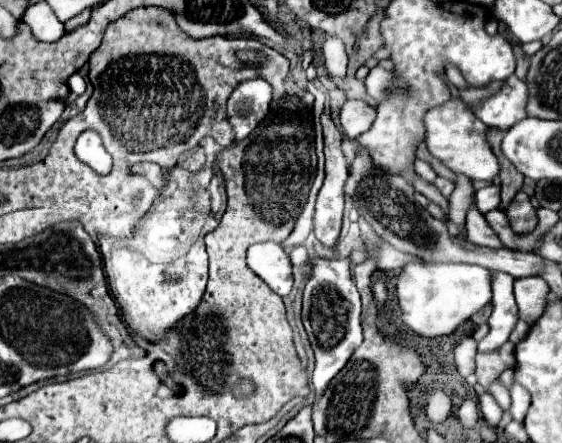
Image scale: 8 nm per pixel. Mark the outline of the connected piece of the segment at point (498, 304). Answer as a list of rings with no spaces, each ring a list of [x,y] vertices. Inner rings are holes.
[[[494,270],[490,274],[492,274],[492,292],[494,292],[492,296],[494,312],[488,318],[490,332],[478,342],[480,352],[490,352],[500,348],[508,340],[510,332],[518,322],[518,310],[512,292],[514,278],[510,274],[496,274]]]

